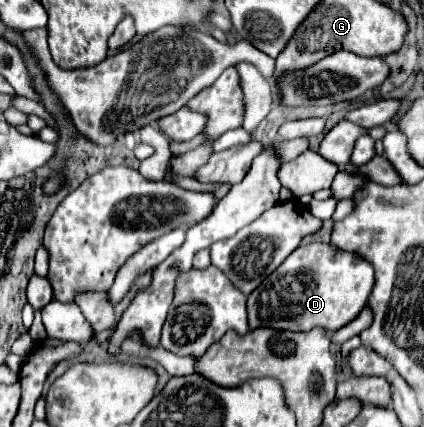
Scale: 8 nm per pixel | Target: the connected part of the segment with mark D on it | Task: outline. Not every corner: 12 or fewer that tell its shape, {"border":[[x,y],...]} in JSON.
{"border":[[312,242],[250,296],[250,328],[338,330],[374,268]]}

